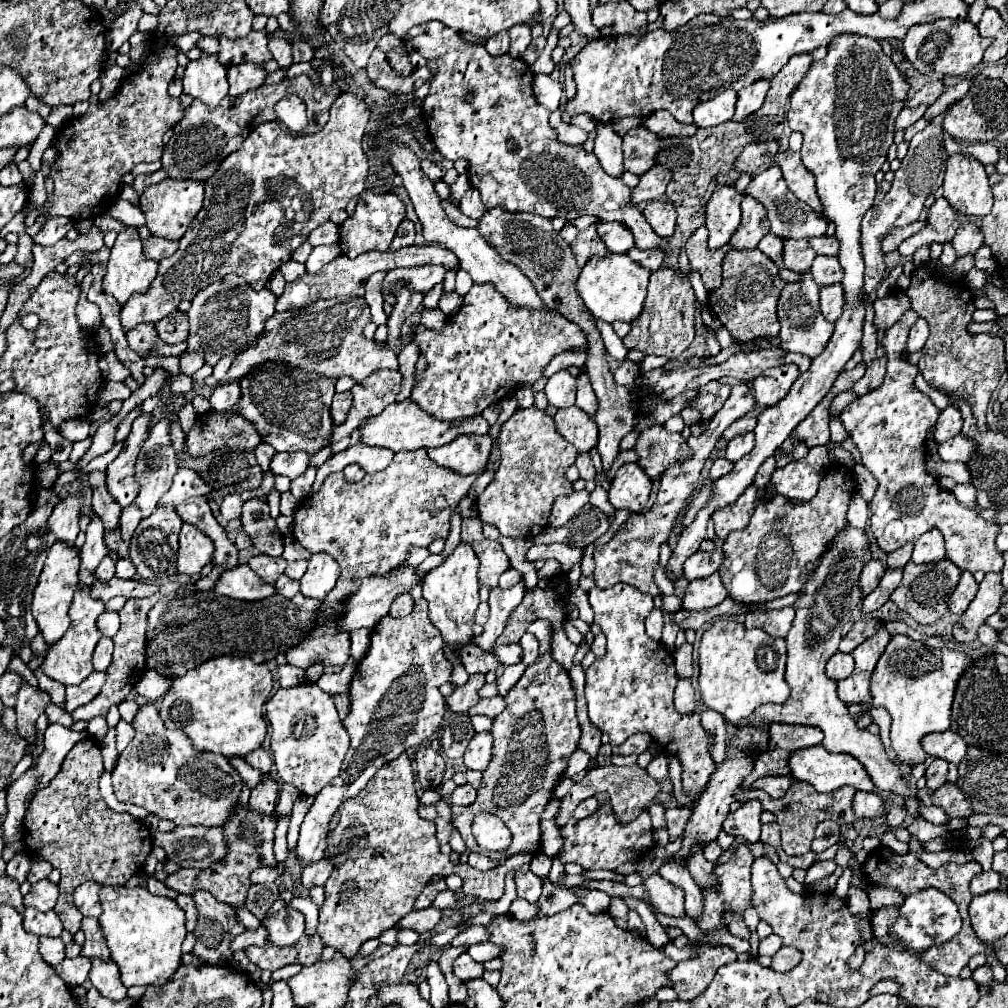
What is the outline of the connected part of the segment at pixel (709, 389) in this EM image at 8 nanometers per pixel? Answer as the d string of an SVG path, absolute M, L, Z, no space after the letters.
M712 381L704 387L700 387L700 395L692 403L692 407L696 407L702 413L702 419L710 419L710 417L714 417L716 411L722 409L728 395L730 395L730 385L722 385L718 381Z

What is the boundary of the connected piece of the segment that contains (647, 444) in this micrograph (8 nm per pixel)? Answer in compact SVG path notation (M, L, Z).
M650 425L638 433L634 451L638 453L638 465L654 481L668 467L690 459L692 451L682 433L670 433L664 425Z

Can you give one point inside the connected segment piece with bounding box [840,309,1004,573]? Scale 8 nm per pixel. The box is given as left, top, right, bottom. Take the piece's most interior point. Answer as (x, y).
(889, 425)

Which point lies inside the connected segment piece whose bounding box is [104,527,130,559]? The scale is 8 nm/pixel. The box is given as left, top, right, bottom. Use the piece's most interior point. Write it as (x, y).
(113, 541)

